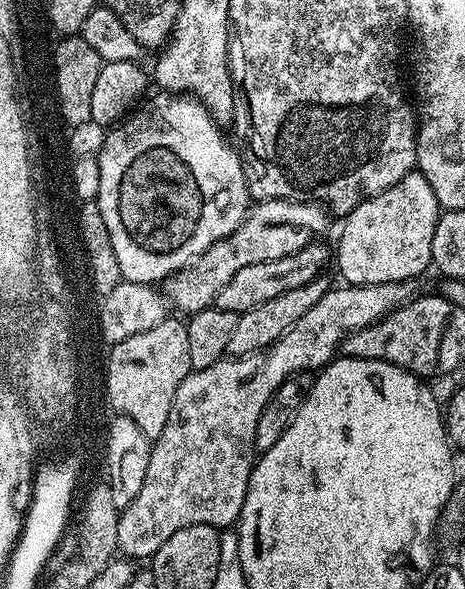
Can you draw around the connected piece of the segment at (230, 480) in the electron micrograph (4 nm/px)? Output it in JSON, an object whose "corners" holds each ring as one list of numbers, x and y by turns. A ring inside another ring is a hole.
{"corners":[[410,281,341,286,320,297,271,347,250,355,223,357,208,369,191,370,180,381,168,421,153,440,143,488,121,508,118,517,118,551,123,556,149,560,172,533,180,533,188,525,233,528,256,462,256,427,278,387,294,375,321,372,334,362,347,335,379,323,416,295]]}

